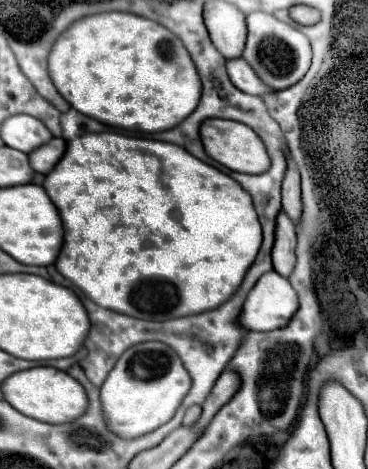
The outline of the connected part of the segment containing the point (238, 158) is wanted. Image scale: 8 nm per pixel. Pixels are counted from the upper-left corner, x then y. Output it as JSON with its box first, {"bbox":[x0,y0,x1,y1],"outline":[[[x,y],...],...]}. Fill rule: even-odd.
{"bbox":[200,119,270,175],"outline":[[[206,119],[200,127],[200,135],[202,135],[202,143],[204,143],[206,153],[214,161],[228,167],[230,171],[258,175],[258,173],[268,171],[268,167],[270,167],[270,157],[266,153],[262,139],[250,127],[246,127],[244,123],[226,121],[226,119]]]}

